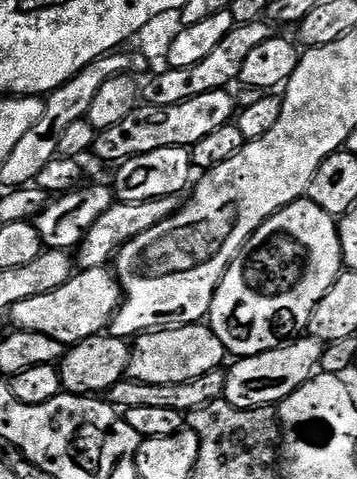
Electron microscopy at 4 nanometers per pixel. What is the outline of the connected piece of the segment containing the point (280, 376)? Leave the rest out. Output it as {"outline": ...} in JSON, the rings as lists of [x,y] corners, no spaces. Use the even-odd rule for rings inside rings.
{"outline":[[[305,335],[300,339],[290,340],[279,349],[234,360],[234,365],[225,373],[224,400],[244,409],[261,409],[264,405],[276,406],[285,401],[287,395],[303,387],[303,383],[317,376],[324,350],[325,346],[320,341]]]}

